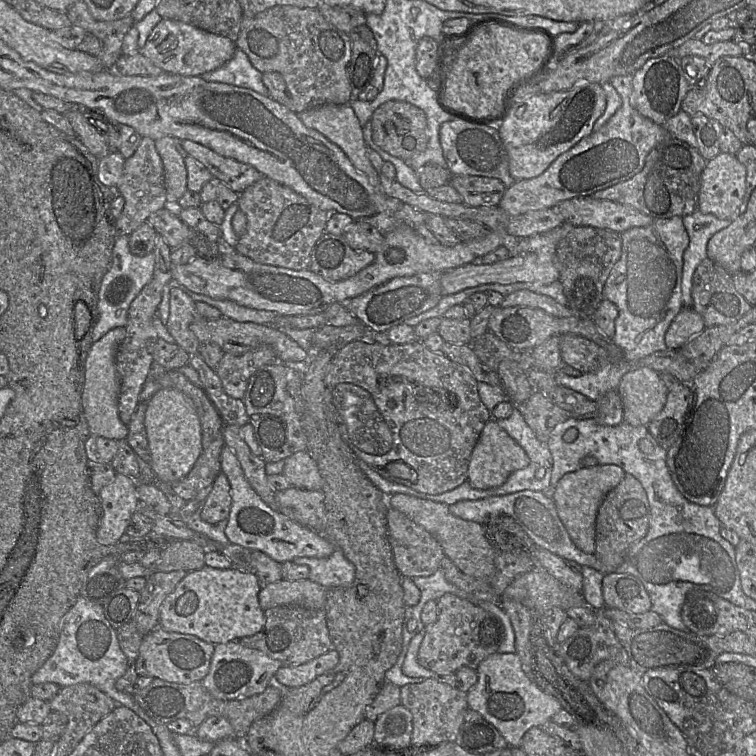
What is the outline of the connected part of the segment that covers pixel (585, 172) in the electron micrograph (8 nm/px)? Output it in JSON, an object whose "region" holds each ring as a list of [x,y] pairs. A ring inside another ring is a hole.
{"region":[[[621,75],[610,79],[609,83],[621,96],[622,105],[604,126],[557,157],[540,176],[515,181],[506,188],[498,206],[510,215],[550,209],[566,200],[591,196],[640,172],[649,152],[671,135],[664,125],[642,116],[631,105],[632,76]]]}

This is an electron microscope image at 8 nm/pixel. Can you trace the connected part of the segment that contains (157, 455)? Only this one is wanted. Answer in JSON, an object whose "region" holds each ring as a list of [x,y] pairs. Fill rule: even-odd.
{"region":[[[163,388],[153,395],[146,413],[150,465],[158,480],[172,483],[185,477],[203,451],[201,424],[192,401],[181,391]]]}

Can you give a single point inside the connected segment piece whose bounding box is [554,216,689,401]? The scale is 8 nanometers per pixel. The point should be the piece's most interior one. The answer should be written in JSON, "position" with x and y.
{"position":[645,284]}

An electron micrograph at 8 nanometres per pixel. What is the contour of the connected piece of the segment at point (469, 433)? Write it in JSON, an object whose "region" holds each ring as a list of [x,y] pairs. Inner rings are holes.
{"region":[[[355,340],[334,353],[326,375],[324,401],[331,416],[333,417],[333,421],[335,422],[343,441],[376,473],[388,481],[405,485],[418,492],[437,495],[453,490],[467,481],[468,467],[472,451],[481,435],[484,426],[490,419],[492,419],[491,412],[486,408],[480,399],[477,383],[478,381],[465,367],[451,361],[442,352],[430,351],[422,344],[422,341],[420,340],[415,340],[406,344],[391,343],[389,345],[381,345],[375,341]],[[397,460],[403,461],[416,471],[417,480],[415,482],[397,478],[389,474],[389,472],[386,470],[386,466],[390,462]]]}

